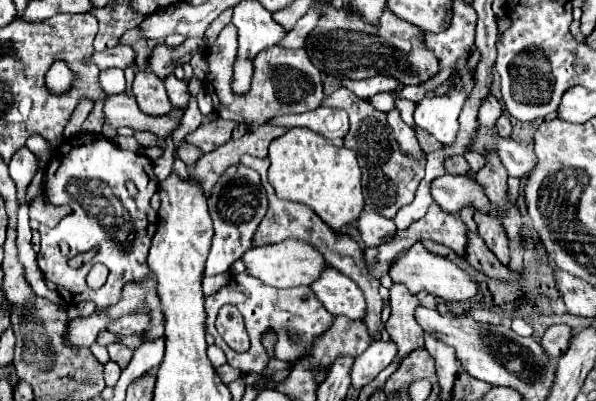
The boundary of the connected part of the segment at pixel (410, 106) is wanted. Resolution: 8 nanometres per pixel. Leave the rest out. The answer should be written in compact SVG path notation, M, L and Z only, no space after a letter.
M396 100L396 108L400 110L400 116L402 116L402 120L408 126L416 126L416 122L414 122L414 118L412 118L412 114L414 114L414 102L410 102L410 100Z

